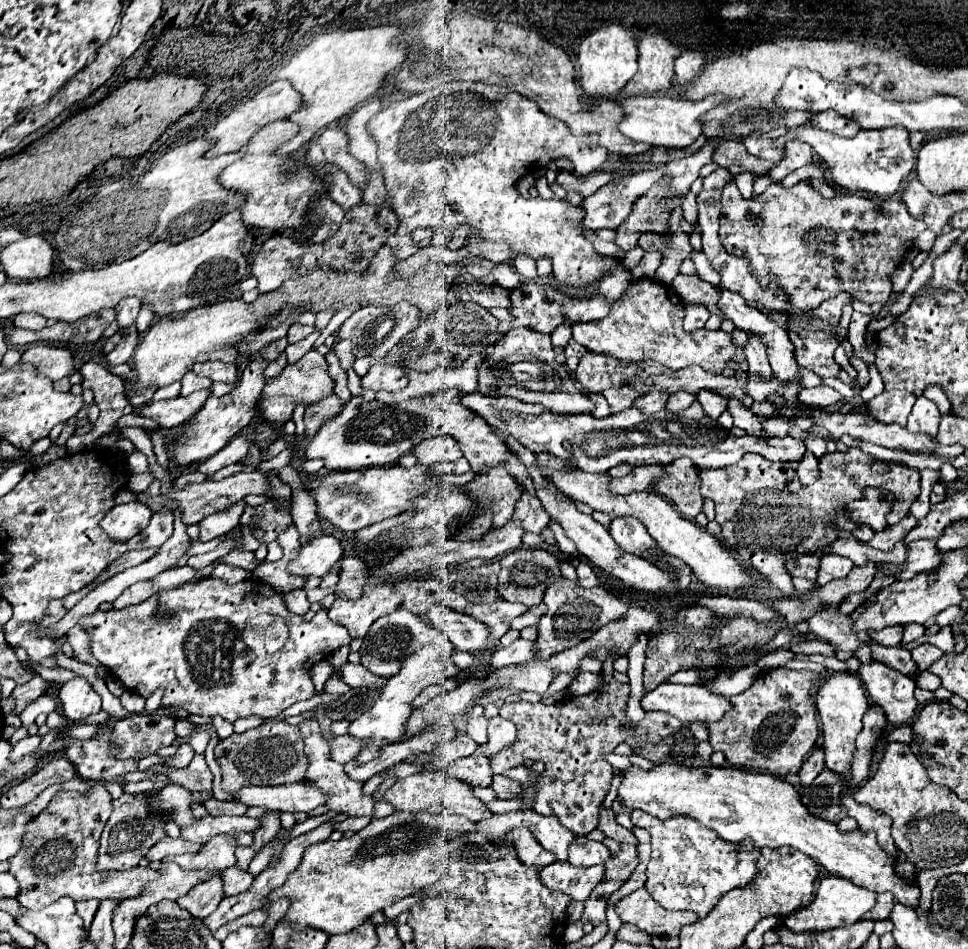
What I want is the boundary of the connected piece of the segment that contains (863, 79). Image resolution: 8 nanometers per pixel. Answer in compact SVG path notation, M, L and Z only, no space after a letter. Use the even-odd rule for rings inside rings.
M875 67L851 69L851 71L849 71L849 79L853 79L855 83L861 83L861 85L869 85L869 83L871 83L871 75L875 75L875 73L877 73Z

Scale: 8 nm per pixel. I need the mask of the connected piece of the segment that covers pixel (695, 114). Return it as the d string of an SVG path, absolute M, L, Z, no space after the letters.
M641 95L641 97L629 97L617 101L625 109L625 117L619 123L619 131L627 135L629 139L637 143L647 143L647 145L661 145L661 147L689 147L695 143L695 139L703 131L703 121L701 115L707 113L709 109L721 105L721 97L705 97L703 101L689 101L689 99L677 99L677 97L667 97L667 95Z

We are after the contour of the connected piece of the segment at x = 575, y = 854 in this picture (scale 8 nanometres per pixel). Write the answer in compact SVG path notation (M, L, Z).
M575 837L569 847L569 861L577 867L591 867L597 863L605 863L609 859L609 849L603 843L589 841L587 837Z

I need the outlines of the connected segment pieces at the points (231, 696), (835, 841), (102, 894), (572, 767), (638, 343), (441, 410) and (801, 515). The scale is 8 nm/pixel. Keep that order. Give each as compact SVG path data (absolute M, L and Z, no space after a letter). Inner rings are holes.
M207 577L171 591L155 593L147 601L121 611L99 609L89 617L81 617L79 625L89 631L91 655L103 663L125 689L135 691L143 699L163 689L163 709L179 707L191 715L203 717L221 715L229 723L251 715L271 719L293 703L311 699L315 689L309 669L351 643L347 629L333 623L325 609L319 609L311 621L305 621L301 615L293 615L287 609L279 591L253 579L229 585L221 579Z
M655 765L649 771L631 767L629 771L623 771L619 799L623 799L627 807L641 809L659 819L677 815L693 817L729 843L743 843L745 839L751 839L757 849L779 849L783 845L799 849L833 875L845 877L869 891L891 891L901 905L919 907L921 889L917 879L901 877L897 873L897 857L879 847L873 831L839 831L835 823L811 815L801 803L799 791L771 773L755 773L733 767L691 769L679 765Z
M95 785L89 793L61 791L49 807L29 821L25 837L21 837L21 851L9 859L9 873L19 881L19 903L25 909L43 909L53 901L69 895L73 901L81 899L129 899L137 897L143 885L157 879L157 871L149 867L135 867L129 871L101 873L97 869L97 851L101 831L113 811L111 795L103 785Z
M601 675L599 687L581 697L569 697L569 703L511 703L503 705L499 715L509 719L517 727L517 741L509 749L489 759L493 773L505 773L519 767L525 761L543 761L545 771L537 783L537 795L533 809L539 815L555 815L559 823L571 829L575 835L587 835L597 829L599 807L609 793L613 767L605 759L607 753L625 741L659 743L663 737L677 733L683 725L667 713L645 713L645 719L635 723L625 715L629 701L629 683L605 681Z
M637 279L627 287L623 297L613 303L613 309L605 319L573 325L573 339L593 353L609 355L625 363L651 359L655 363L667 365L671 371L699 365L709 373L723 373L725 363L731 361L735 355L731 335L721 329L701 329L695 333L687 333L683 331L683 320L683 301L671 287L663 285L657 279Z
M453 387L395 405L385 405L379 401L367 403L363 397L353 397L345 403L335 419L321 427L321 431L311 439L305 453L309 459L325 459L327 471L365 469L373 465L393 465L401 455L411 453L413 447L423 439L449 435L461 445L463 457L469 461L475 475L487 473L493 465L505 465L509 469L509 475L517 477L521 491L535 493L533 479L523 461L511 451L501 435L493 433L483 417L461 405L461 393L461 389Z
M849 449L849 453L833 453L833 455L825 455L821 459L821 477L817 483L805 487L799 483L795 471L793 471L793 463L787 461L777 461L771 463L769 459L765 459L763 455L757 453L747 453L743 455L735 465L729 467L719 467L719 469L701 469L699 471L701 477L701 487L699 493L703 499L711 499L715 503L715 521L723 527L723 539L725 545L749 567L753 567L759 575L763 575L767 579L767 583L779 591L783 597L797 597L802 603L805 597L793 587L791 583L791 575L785 569L785 561L799 557L799 555L807 555L807 553L815 553L821 545L827 545L831 541L837 539L837 527L833 523L835 519L835 507L847 507L847 503L863 497L863 487L881 487L891 493L894 497L892 510L887 515L889 525L901 521L907 513L911 503L919 497L921 493L921 485L919 485L919 473L915 469L909 467L899 467L899 465L885 465L885 463L875 463L871 455L865 455L859 449Z

